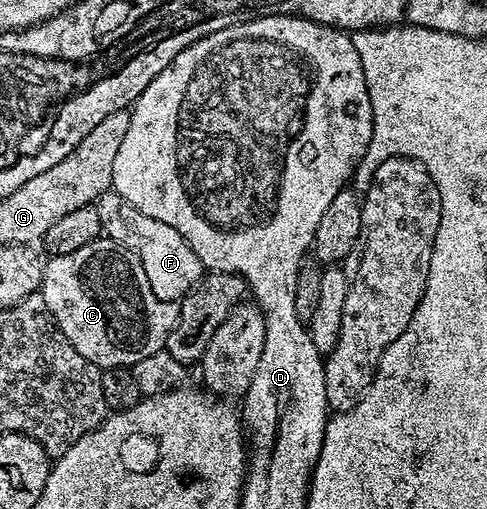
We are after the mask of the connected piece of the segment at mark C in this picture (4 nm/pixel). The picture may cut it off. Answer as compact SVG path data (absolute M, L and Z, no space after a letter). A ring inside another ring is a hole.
M101 237L90 241L90 245L82 245L82 249L74 249L74 253L53 255L44 264L44 282L40 284L39 294L44 296L46 305L66 341L101 369L105 367L131 367L133 363L142 361L142 357L150 357L150 353L165 350L168 334L174 329L180 308L175 302L160 299L150 289L150 281L146 277L146 269L139 257L125 247L119 247L113 239Z

